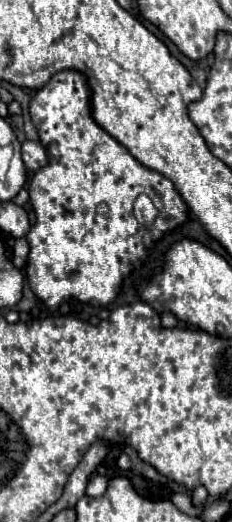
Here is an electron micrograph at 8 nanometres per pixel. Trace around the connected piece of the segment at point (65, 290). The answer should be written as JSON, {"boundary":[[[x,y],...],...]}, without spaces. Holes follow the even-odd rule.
{"boundary":[[[63,70],[57,72],[47,86],[37,90],[29,104],[31,120],[39,132],[43,148],[47,150],[49,164],[37,170],[29,184],[36,221],[27,234],[31,246],[27,258],[27,282],[49,310],[57,310],[67,298],[99,302],[101,306],[111,304],[119,296],[123,282],[145,262],[145,254],[151,252],[151,244],[189,220],[189,208],[175,190],[173,182],[143,166],[123,144],[119,144],[93,120],[89,96],[91,92],[85,76],[75,70]],[[140,194],[149,196],[157,208],[157,218],[149,226],[141,226],[133,216],[133,202]],[[145,234],[151,236],[151,244],[149,240],[145,242]]]}

